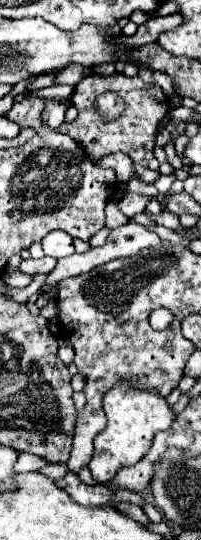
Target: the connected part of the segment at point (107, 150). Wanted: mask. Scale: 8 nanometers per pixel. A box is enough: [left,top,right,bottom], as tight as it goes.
[57,74,171,166]

